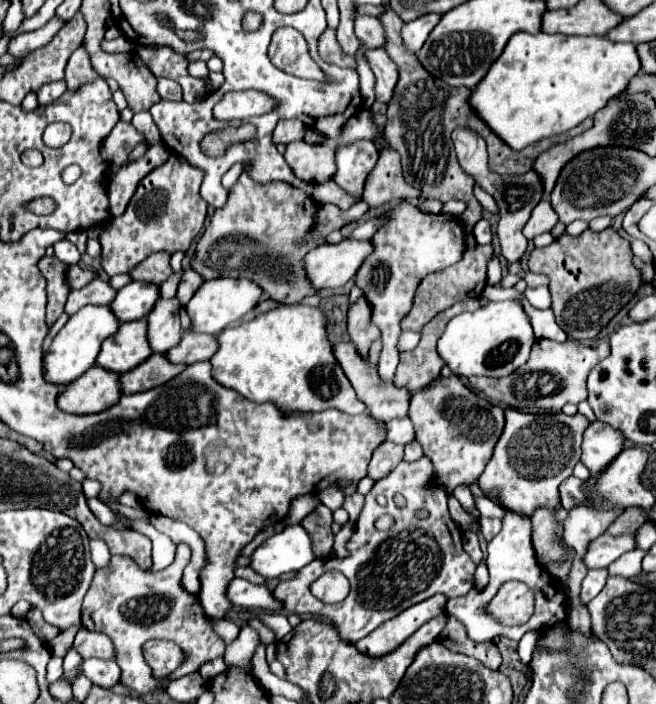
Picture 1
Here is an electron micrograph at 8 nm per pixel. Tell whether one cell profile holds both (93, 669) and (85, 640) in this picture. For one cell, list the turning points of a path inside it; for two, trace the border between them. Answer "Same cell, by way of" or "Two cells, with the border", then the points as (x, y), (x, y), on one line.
Two cells, with the border (84, 659), (92, 657), (105, 659), (106, 661), (114, 659)

